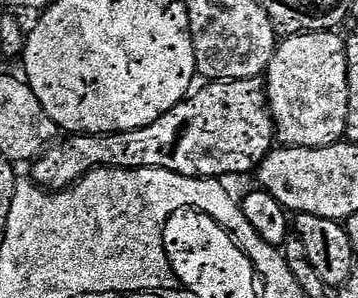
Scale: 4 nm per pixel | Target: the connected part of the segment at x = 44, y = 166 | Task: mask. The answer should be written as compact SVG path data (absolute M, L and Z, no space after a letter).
M210 81L202 86L191 99L179 102L158 121L142 129L130 133L69 135L58 145L50 144L32 162L32 184L46 191L60 191L76 185L93 169L162 169L175 175L206 179L225 179L228 173L252 174L275 145L275 130L265 106L262 82Z

